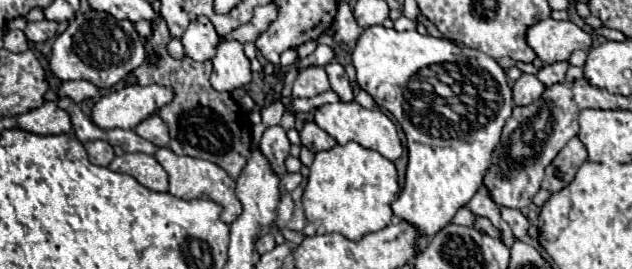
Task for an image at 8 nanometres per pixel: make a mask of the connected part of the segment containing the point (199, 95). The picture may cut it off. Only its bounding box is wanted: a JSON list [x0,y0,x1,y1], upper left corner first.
[133,18,251,180]

